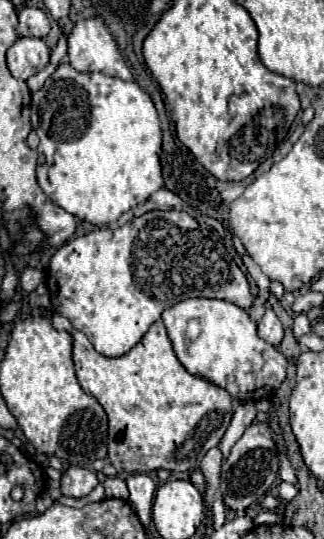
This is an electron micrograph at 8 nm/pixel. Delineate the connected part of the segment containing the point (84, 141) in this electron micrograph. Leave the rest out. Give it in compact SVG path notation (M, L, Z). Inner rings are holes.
M67 61L51 73L45 85L33 93L31 125L39 135L37 179L51 201L67 213L93 225L115 223L121 213L145 203L163 187L161 175L161 123L151 97L135 83L103 73L75 71Z

